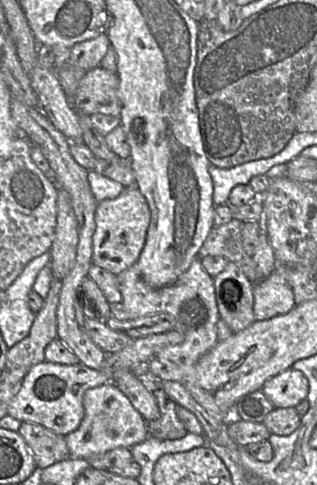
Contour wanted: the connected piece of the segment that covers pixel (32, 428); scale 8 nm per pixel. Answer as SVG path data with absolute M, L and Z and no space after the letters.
M22 422L18 433L25 440L37 468L44 469L71 458L65 436L56 434L40 424Z

